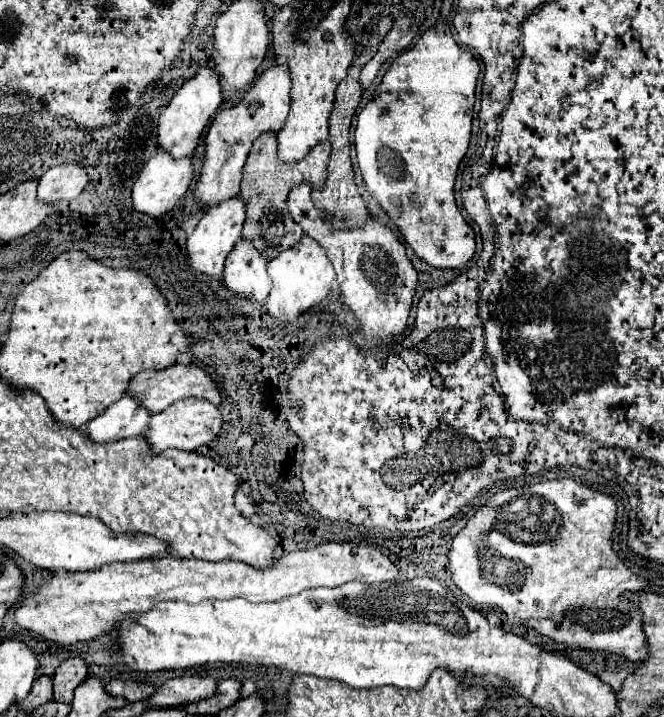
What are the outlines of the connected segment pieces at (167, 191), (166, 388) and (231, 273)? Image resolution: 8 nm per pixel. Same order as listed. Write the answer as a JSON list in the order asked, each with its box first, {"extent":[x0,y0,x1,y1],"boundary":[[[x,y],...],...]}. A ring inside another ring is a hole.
[{"extent":[133,150,193,218],"boundary":[[[159,150],[139,172],[135,184],[133,184],[133,208],[137,212],[143,212],[151,218],[159,218],[165,212],[169,212],[179,198],[185,196],[189,190],[189,184],[193,180],[193,158],[173,158],[169,152]]]},{"extent":[127,364,221,414],"boundary":[[[175,364],[175,366],[163,368],[163,370],[143,370],[133,378],[133,382],[129,382],[127,394],[141,398],[143,406],[147,410],[151,410],[153,414],[157,414],[157,412],[165,410],[169,404],[173,404],[181,398],[189,398],[189,396],[205,398],[205,400],[213,402],[215,406],[221,404],[221,394],[219,394],[219,388],[217,388],[213,376],[195,364]]]},{"extent":[223,238,271,304],"boundary":[[[239,238],[225,260],[223,280],[229,290],[247,296],[251,302],[263,304],[271,290],[265,254],[259,252],[251,240]]]}]

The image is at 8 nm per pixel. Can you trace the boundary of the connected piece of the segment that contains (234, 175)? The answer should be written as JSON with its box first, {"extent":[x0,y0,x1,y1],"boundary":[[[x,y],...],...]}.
{"extent":[195,64,291,206],"boundary":[[[275,64],[275,68],[267,68],[257,76],[257,80],[247,88],[241,102],[231,108],[217,112],[209,132],[205,146],[205,162],[201,168],[201,178],[195,190],[195,198],[201,200],[203,206],[211,206],[213,202],[221,202],[225,198],[233,198],[241,190],[241,176],[247,154],[253,146],[253,140],[273,130],[277,132],[287,118],[291,104],[291,72],[287,64]]]}

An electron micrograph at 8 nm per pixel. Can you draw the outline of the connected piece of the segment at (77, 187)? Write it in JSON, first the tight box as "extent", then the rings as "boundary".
{"extent":[37,162,89,202],"boundary":[[[63,162],[63,164],[49,168],[39,178],[37,196],[45,202],[71,200],[83,192],[87,182],[89,182],[89,176],[83,166],[75,162]]]}

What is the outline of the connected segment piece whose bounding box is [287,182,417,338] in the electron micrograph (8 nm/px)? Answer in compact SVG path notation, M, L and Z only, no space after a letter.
M301 182L289 192L287 204L289 212L293 214L293 220L301 224L303 232L327 250L337 274L337 284L341 286L341 294L347 306L355 312L361 326L361 334L367 338L383 338L403 332L411 312L411 302L417 286L417 272L395 232L377 216L367 216L365 224L353 230L335 228L331 216L315 208L311 200L309 182Z

